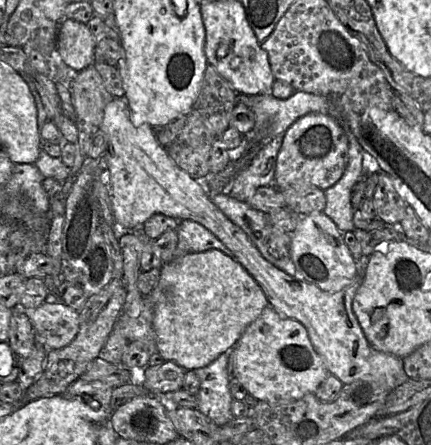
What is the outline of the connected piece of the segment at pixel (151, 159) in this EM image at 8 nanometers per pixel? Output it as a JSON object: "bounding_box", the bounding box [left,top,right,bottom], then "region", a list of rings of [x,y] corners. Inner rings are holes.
{"bounding_box":[99,97,409,390],"region":[[[124,97],[113,98],[104,109],[104,116],[99,130],[107,137],[105,156],[109,170],[110,205],[116,224],[123,229],[139,229],[154,214],[164,214],[180,220],[193,220],[210,230],[234,255],[234,258],[254,278],[266,295],[269,305],[287,318],[301,322],[308,331],[316,351],[322,357],[329,374],[335,375],[343,384],[356,380],[376,383],[379,386],[394,390],[409,377],[405,373],[402,359],[376,350],[367,340],[352,308],[353,298],[362,284],[357,275],[355,279],[336,293],[322,291],[316,285],[297,279],[278,269],[263,258],[244,231],[230,221],[212,202],[204,186],[200,185],[187,172],[180,169],[171,159],[155,136],[155,129],[148,123],[135,125],[132,122],[132,111]]]}

